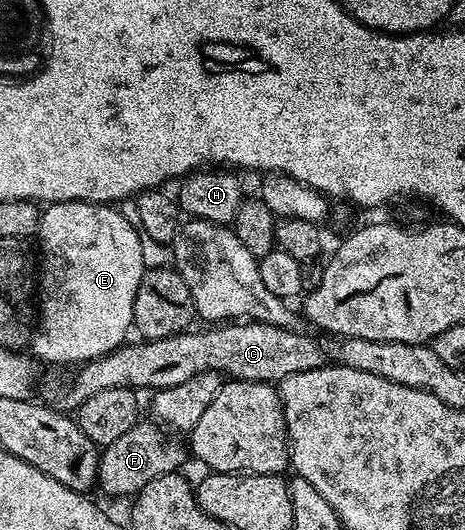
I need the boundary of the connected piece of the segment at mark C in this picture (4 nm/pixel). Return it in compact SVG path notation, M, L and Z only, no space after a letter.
M241 320L236 324L217 324L205 329L209 330L202 334L182 332L172 334L170 338L137 340L134 346L122 344L102 358L84 363L73 382L66 384L56 405L62 411L73 412L83 400L95 396L95 392L103 392L103 388L142 386L148 392L156 392L183 384L183 380L191 380L191 376L206 372L216 372L239 382L280 384L295 372L314 370L327 362L320 344L305 334L296 334L293 328Z

